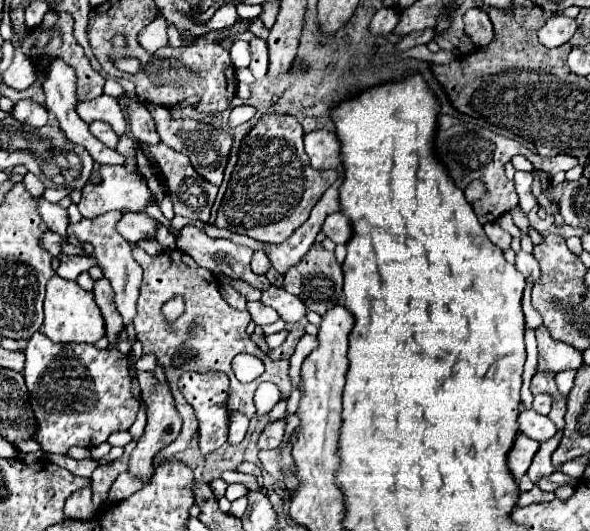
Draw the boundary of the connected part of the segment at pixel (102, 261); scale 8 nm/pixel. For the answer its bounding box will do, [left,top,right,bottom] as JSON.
[67,212,143,324]

